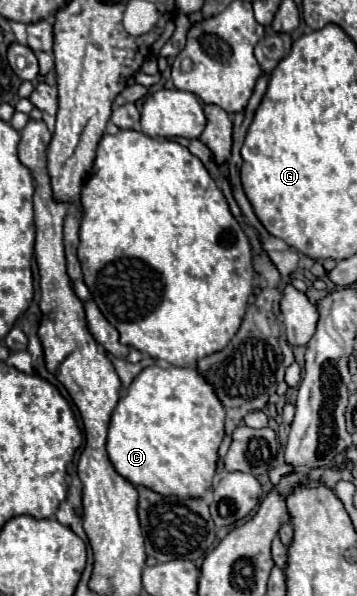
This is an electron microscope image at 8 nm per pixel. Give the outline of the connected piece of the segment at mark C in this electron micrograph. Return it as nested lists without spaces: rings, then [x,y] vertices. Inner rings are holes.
[[[145,367],[119,399],[107,437],[107,453],[117,473],[121,473],[133,485],[145,485],[161,495],[177,497],[203,497],[213,487],[213,475],[217,465],[217,449],[223,441],[225,407],[211,383],[205,381],[197,367]]]

